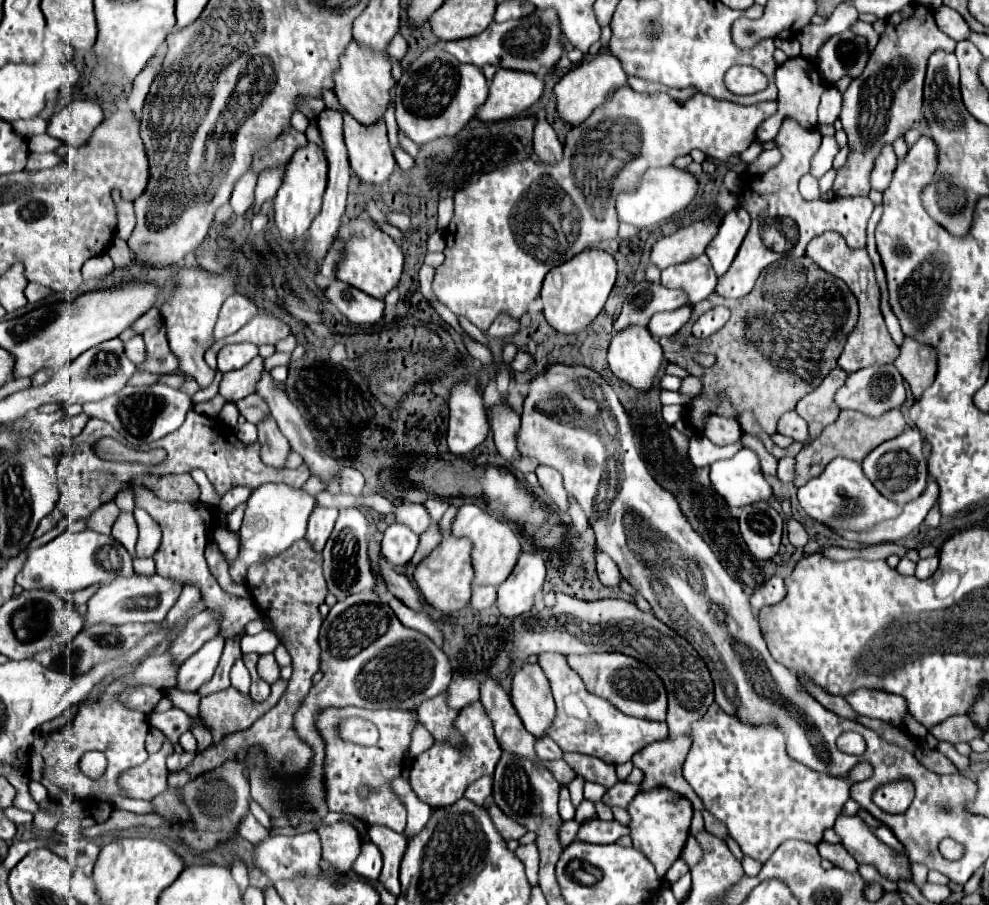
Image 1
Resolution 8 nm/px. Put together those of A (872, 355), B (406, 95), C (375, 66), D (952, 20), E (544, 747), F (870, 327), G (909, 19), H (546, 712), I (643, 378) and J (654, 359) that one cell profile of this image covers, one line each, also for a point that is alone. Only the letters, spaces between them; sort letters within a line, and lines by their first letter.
A F
B
C
D
E
G
H
I J

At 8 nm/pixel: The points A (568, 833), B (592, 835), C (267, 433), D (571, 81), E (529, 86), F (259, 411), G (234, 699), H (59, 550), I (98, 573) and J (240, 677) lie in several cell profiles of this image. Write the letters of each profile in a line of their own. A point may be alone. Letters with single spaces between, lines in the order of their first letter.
A
B
C
D
E
F
G
H I
J

